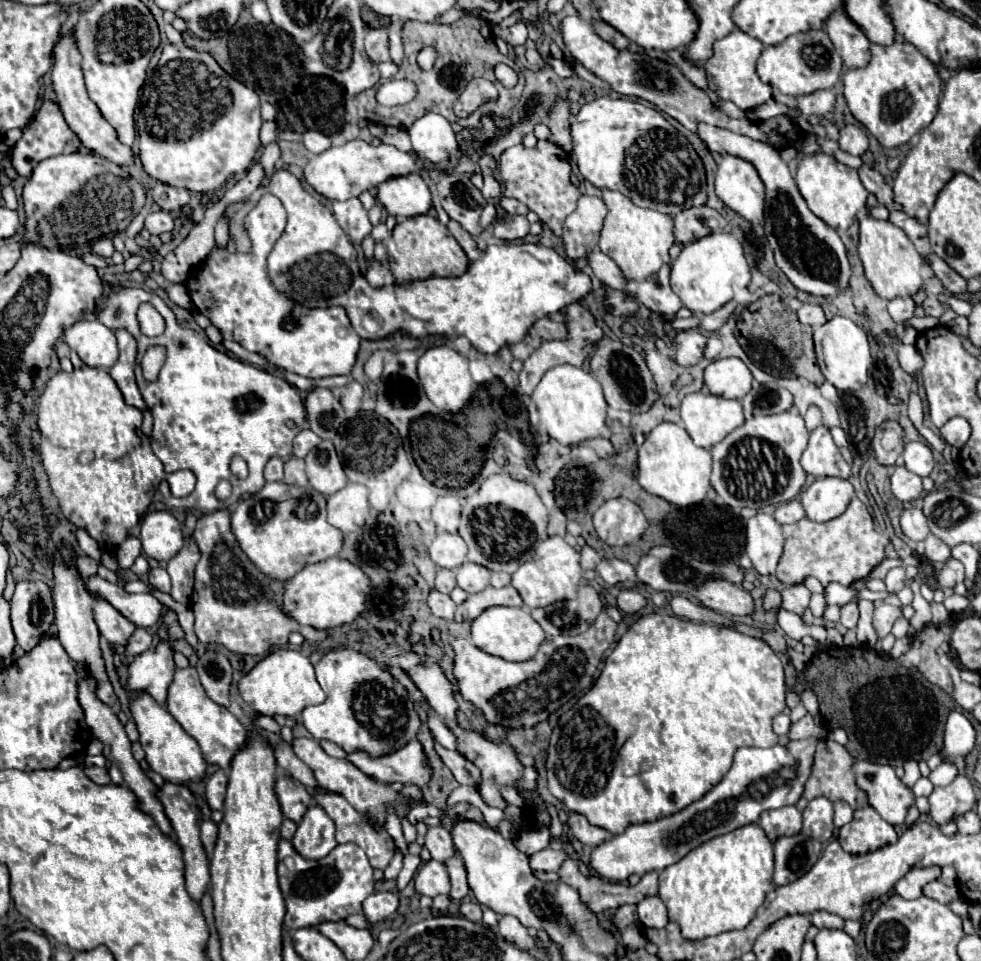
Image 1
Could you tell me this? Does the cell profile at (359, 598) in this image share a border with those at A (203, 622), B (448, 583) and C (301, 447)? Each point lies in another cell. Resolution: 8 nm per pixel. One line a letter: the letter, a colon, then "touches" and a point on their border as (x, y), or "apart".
A: touches (295, 619)
B: apart
C: apart

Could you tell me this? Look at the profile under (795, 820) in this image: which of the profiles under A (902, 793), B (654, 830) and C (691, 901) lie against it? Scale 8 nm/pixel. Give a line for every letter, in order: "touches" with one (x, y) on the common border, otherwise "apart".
A: apart
B: touches (774, 809)
C: touches (764, 832)

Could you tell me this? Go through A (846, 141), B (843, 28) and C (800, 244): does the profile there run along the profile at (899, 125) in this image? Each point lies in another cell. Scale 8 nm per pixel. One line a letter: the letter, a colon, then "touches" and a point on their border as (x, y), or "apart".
A: touches (864, 128)
B: touches (866, 63)
C: apart

